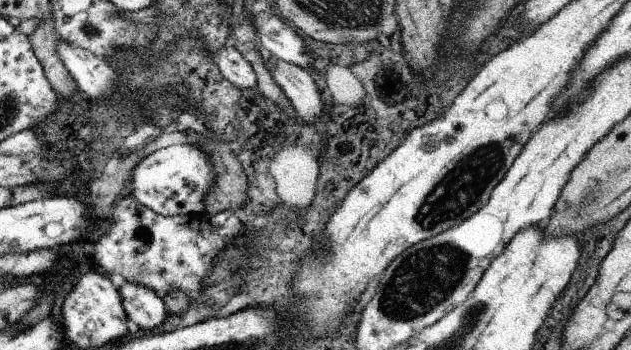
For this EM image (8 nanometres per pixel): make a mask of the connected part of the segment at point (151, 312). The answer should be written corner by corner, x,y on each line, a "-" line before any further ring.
126,281
119,291
126,314
135,325
145,331
163,325
169,313
164,301
152,289

